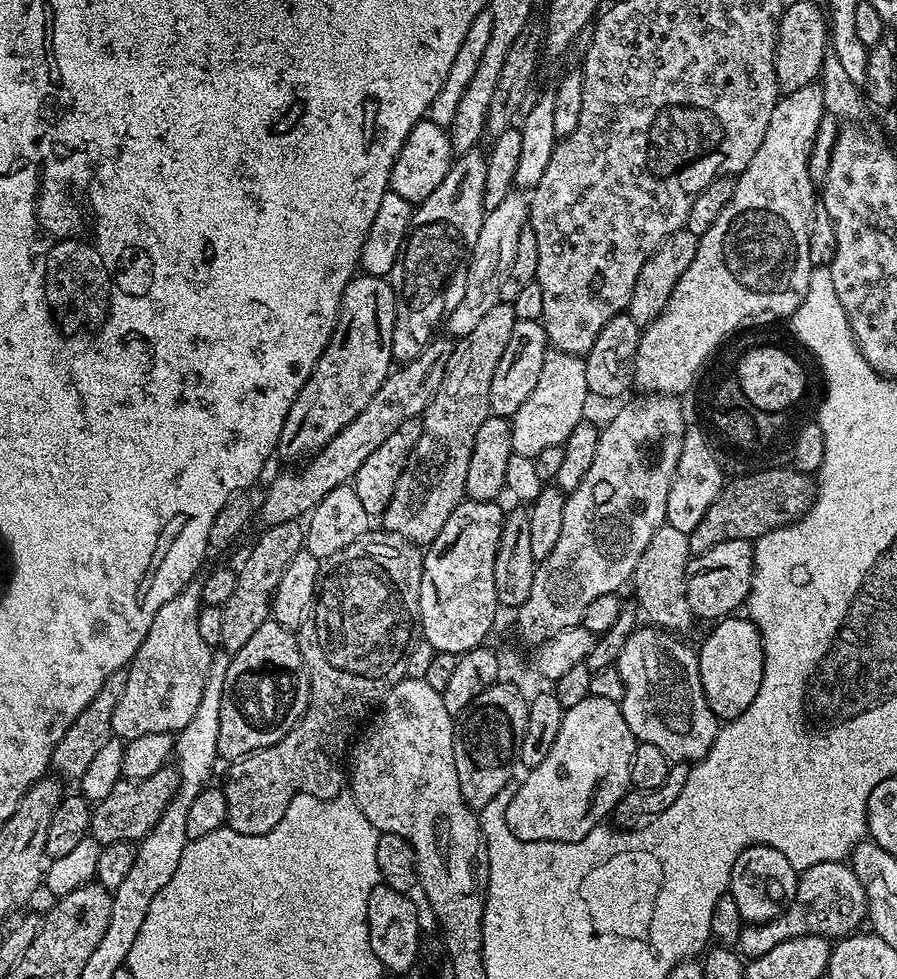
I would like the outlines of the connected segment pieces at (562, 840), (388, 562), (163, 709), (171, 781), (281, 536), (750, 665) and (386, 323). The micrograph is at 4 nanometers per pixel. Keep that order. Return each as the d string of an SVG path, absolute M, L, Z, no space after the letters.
M588 696L582 702L578 702L578 706L570 706L564 709L562 726L558 726L558 738L554 738L554 746L550 746L550 754L546 754L546 759L527 773L528 777L517 786L512 800L510 796L510 799L507 801L504 810L506 827L520 840L549 840L555 844L565 844L566 842L574 842L575 840L586 838L586 834L590 834L590 830L601 827L611 817L616 803L629 792L632 782L630 778L630 766L632 765L632 755L634 754L637 743L637 738L630 730L630 726L626 726L626 718L622 714L619 703L605 698Z
M387 530L373 531L370 538L355 540L346 550L338 550L338 554L330 554L320 561L318 570L318 582L316 583L316 597L312 603L312 615L307 616L300 623L298 629L298 639L300 642L300 653L308 670L308 709L304 711L304 717L286 733L281 740L274 742L270 746L251 752L249 756L241 756L239 760L231 761L228 767L228 781L222 784L226 794L226 806L228 807L227 827L232 828L238 834L247 836L261 836L266 834L278 822L282 822L282 814L286 814L286 806L296 795L314 795L319 800L330 800L334 796L339 796L346 788L346 757L350 752L350 740L348 735L352 732L352 727L356 724L356 715L364 712L372 703L383 701L388 691L406 677L406 658L408 651L418 639L418 601L420 598L420 583L422 582L422 566L424 565L424 554L419 547L413 545L411 540L394 539L391 532Z
M193 582L186 585L170 602L166 602L154 614L154 622L150 622L150 630L138 646L132 663L126 671L126 690L122 690L122 698L118 698L118 706L114 706L112 719L113 737L125 742L134 738L142 738L142 734L162 734L181 732L194 718L194 710L198 710L198 702L202 702L202 690L206 686L206 674L212 661L213 649L206 642L202 642L202 634L198 630L198 614L202 607L200 599L200 584Z
M166 766L158 770L148 780L125 780L118 781L114 790L104 800L97 801L93 805L91 826L89 833L91 837L101 844L101 847L122 840L138 842L146 833L153 828L162 818L162 810L168 808L173 794L179 784L179 776L175 767Z
M295 520L270 524L265 532L252 544L244 565L236 572L234 594L223 604L222 648L229 654L235 654L250 642L250 637L270 618L272 596L276 593L278 582L282 582L282 573L290 566L290 558L304 548L304 528Z
M733 614L711 625L708 637L698 647L698 670L706 702L717 720L738 718L754 702L764 677L764 647L759 630L751 620Z
M357 274L349 280L340 299L340 317L326 350L318 358L310 378L302 386L278 445L279 455L288 460L311 457L320 451L378 394L382 382L393 371L392 335L396 325L396 290L382 276Z

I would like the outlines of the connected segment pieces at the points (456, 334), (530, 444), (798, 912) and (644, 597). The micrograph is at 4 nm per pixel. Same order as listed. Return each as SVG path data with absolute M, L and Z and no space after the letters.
M512 191L500 205L494 206L494 210L484 214L482 230L478 230L478 242L474 242L472 256L466 265L466 292L462 294L462 302L454 306L446 321L449 337L459 338L470 334L470 330L474 330L474 326L478 326L478 322L486 318L489 310L494 310L494 306L501 303L500 287L507 277L508 267L514 262L518 234L528 224L528 196L520 192L523 191Z
M549 350L546 358L542 362L542 374L538 378L538 386L534 386L534 391L530 393L530 398L518 406L518 410L510 417L512 421L512 451L535 458L546 450L546 446L564 445L566 438L585 419L584 403L589 403L590 397L586 386L586 366L579 356L572 356L569 352L559 352Z
M839 860L818 862L818 866L803 869L802 875L797 879L794 903L785 908L781 915L768 920L765 924L745 926L740 935L738 948L745 957L755 958L774 950L778 942L786 942L795 936L805 935L811 929L808 928L811 924L816 924L827 916L829 926L834 931L840 932L836 934L844 934L849 929L859 929L860 919L863 921L867 915L868 899L862 890L862 882L858 882L852 867Z
M667 522L654 530L654 538L650 538L650 546L642 550L642 558L638 558L638 566L634 570L630 584L636 587L636 600L640 603L639 611L649 616L651 623L662 630L672 628L688 628L694 624L690 610L690 602L686 602L684 593L684 577L688 575L688 533L674 530Z

